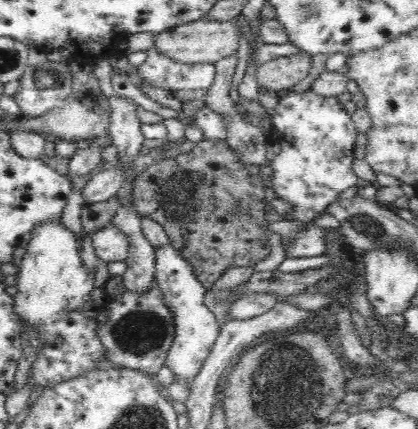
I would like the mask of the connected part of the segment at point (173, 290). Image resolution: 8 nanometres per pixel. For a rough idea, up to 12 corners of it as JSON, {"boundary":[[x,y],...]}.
{"boundary":[[170,243],[155,279],[173,314],[165,364],[192,384],[221,325],[207,288]]}

